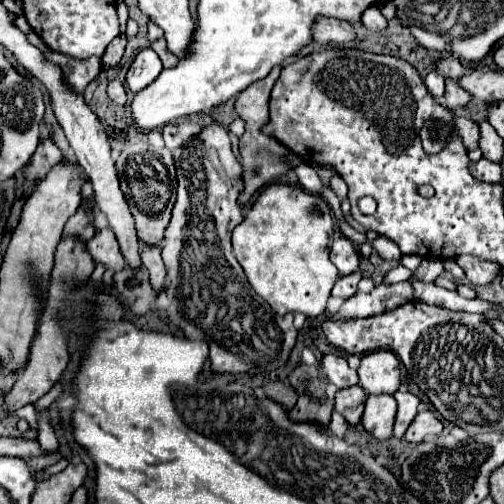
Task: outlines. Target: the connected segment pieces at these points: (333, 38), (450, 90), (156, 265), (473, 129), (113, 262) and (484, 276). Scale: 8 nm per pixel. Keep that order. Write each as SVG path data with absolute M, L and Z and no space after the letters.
M318 17L318 21L314 21L312 37L318 43L346 43L352 41L356 35L348 21L338 21L334 17Z
M446 79L446 95L444 95L444 101L446 101L446 107L450 111L456 111L460 107L466 107L472 101L472 97L456 81Z
M142 247L142 265L150 273L150 285L154 285L154 289L162 289L166 281L166 267L160 257L160 247Z
M456 117L454 119L454 125L456 125L456 129L458 129L458 133L460 133L462 141L464 141L464 147L468 151L470 149L478 149L478 143L480 143L480 127L474 121L466 119L466 117Z
M100 229L88 243L86 243L86 251L90 253L90 257L94 259L94 263L102 263L114 271L122 271L126 267L126 261L120 253L118 241L114 237L114 233L110 229Z
M462 255L462 257L456 259L456 263L464 269L466 279L476 287L490 285L492 279L500 275L500 265L494 263L494 261L484 261L484 259L478 259L478 257Z

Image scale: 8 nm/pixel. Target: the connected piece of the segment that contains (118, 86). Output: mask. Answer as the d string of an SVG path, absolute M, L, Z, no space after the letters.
M114 79L114 81L110 81L108 83L108 97L116 103L116 105L124 105L126 103L126 91L124 91L124 85L118 81L118 79Z

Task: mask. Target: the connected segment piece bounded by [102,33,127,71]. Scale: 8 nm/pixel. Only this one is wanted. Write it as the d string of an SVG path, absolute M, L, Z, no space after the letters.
M125 33L120 34L111 41L102 57L102 71L107 71L108 69L115 67L120 62L124 54L126 44L127 39Z

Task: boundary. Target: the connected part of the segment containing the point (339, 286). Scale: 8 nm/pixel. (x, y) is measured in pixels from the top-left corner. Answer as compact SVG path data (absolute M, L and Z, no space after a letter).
M356 271L356 273L352 273L352 275L346 275L346 277L340 277L338 281L336 281L336 285L334 285L334 289L332 289L332 297L340 297L340 299L348 299L348 297L352 297L352 295L356 295L356 291L358 291L358 281L362 279L362 275L360 275L360 271Z

